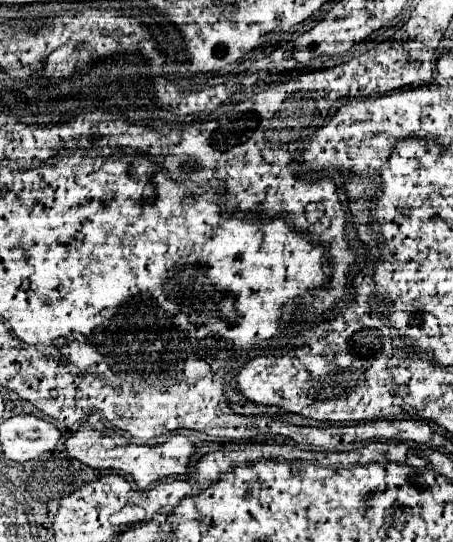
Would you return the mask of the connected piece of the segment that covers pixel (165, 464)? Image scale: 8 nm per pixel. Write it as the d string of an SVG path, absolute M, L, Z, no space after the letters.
M91 414L75 434L71 434L65 442L65 450L69 452L71 458L79 460L85 466L103 470L103 468L113 468L113 470L123 470L125 474L133 476L135 484L139 490L147 490L151 482L157 482L165 476L181 476L187 472L187 464L191 458L193 444L189 442L187 436L171 436L169 442L161 446L135 446L127 444L121 434L115 430L109 430L103 426L101 418L97 414Z

